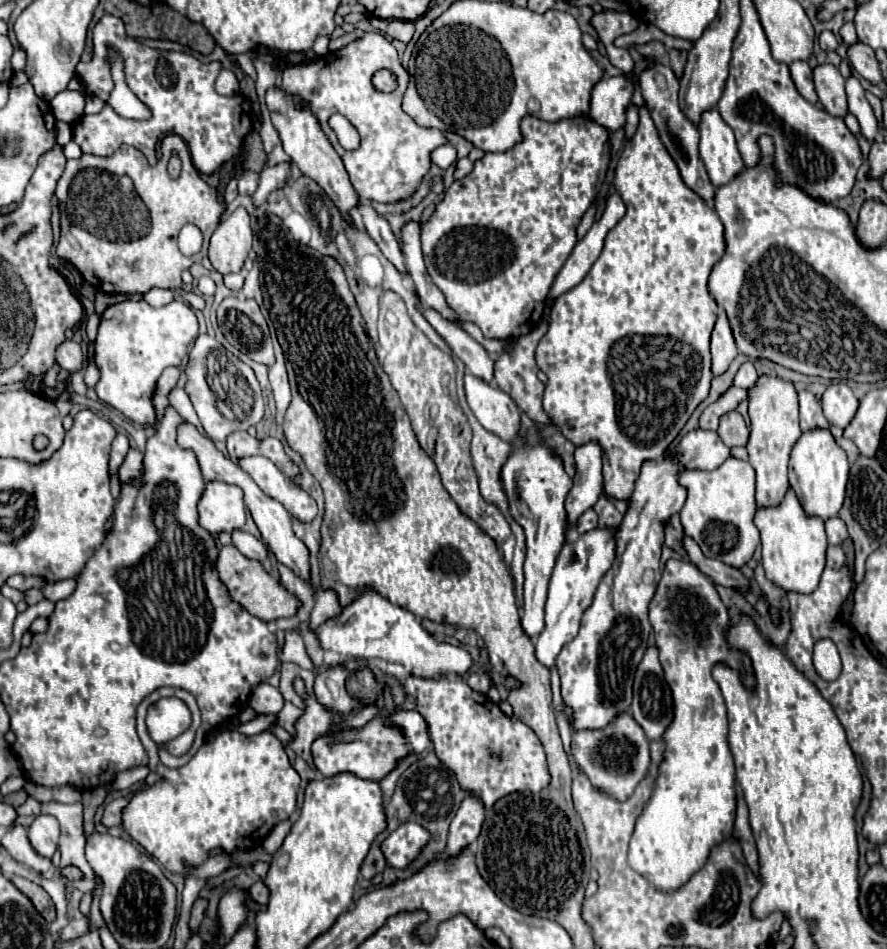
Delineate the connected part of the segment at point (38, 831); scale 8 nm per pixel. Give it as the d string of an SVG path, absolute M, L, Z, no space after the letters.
M40 814L28 828L28 840L30 840L32 848L44 858L54 856L54 852L58 848L58 834L60 834L58 820L54 816Z

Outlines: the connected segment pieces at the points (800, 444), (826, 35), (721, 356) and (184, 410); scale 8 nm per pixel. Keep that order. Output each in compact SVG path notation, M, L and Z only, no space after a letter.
M814 428L810 432L802 432L790 454L790 486L794 488L802 508L812 516L820 516L822 520L836 516L846 496L846 482L846 452L836 444L832 432L828 428Z
M822 30L822 34L818 36L818 44L820 44L822 50L836 50L838 40L830 30Z
M722 308L718 312L718 320L712 332L710 350L712 350L712 374L722 374L738 354L730 322L726 320L726 312L722 312Z
M182 376L182 380L178 382L178 386L170 392L170 404L178 410L178 414L180 414L186 422L194 424L194 426L198 428L198 432L202 432L204 436L208 436L208 434L206 434L206 430L202 428L202 424L200 424L200 420L198 420L198 416L196 416L194 408L192 408L192 402L190 402L188 394L184 392L184 376Z

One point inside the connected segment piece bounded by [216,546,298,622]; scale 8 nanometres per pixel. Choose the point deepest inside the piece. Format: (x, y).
(248, 583)

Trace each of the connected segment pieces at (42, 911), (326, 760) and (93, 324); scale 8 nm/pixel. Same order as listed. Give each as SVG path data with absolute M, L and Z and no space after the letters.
M14 876L14 878L12 878L12 884L14 884L24 896L28 896L28 898L32 900L34 908L38 910L38 914L40 914L46 922L52 922L52 920L54 920L54 916L56 916L54 904L52 904L50 896L48 896L38 884L34 884L34 882L30 882L30 880L24 880L24 878L20 878L20 876Z
M398 710L390 716L376 716L362 728L348 728L338 734L318 736L318 740L312 744L312 758L322 776L352 772L366 780L382 780L408 754L422 754L428 746L430 738L424 718L414 710Z
M93 313L92 315L87 317L86 320L86 333L89 341L94 342L97 335L97 329L100 324L101 316L97 313Z

